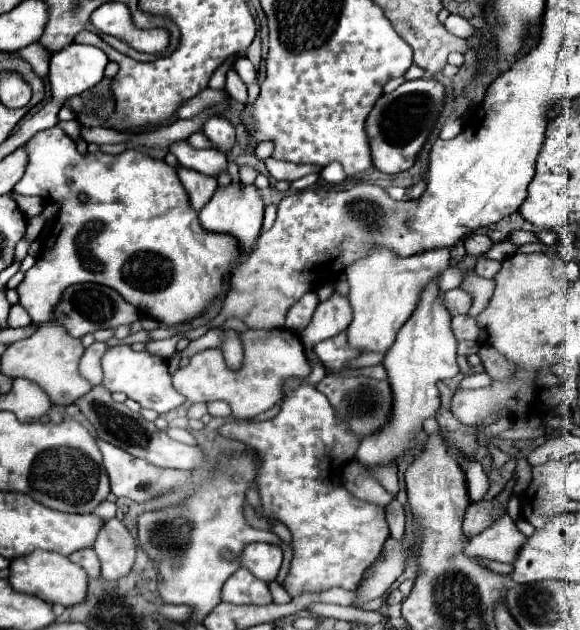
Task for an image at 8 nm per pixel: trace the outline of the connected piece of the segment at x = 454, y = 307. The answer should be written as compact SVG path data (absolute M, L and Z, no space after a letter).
M456 288L456 290L450 290L446 292L446 306L450 310L452 316L456 314L466 314L468 308L472 306L472 294L462 290L462 288Z

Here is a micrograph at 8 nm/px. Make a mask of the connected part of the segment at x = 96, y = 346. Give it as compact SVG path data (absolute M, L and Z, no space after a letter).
M94 342L90 348L86 348L82 360L80 360L80 374L92 382L92 386L102 382L102 356L110 346L106 342Z

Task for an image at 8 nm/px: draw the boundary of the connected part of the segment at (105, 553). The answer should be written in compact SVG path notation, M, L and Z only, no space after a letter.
M112 518L104 522L104 528L96 538L94 552L102 564L102 578L118 580L128 576L132 570L136 560L136 540L118 518Z

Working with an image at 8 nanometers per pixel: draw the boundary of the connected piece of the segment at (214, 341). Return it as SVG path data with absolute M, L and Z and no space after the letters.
M210 328L202 338L190 342L188 348L184 352L180 352L180 356L192 356L206 348L220 348L224 352L228 366L240 368L242 352L244 352L242 342L240 342L240 332L228 330L228 328Z

